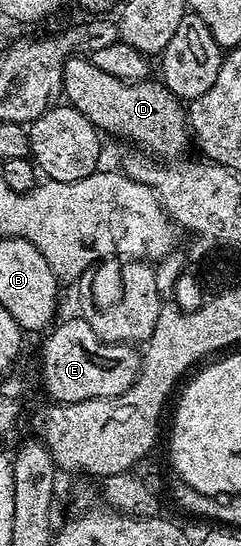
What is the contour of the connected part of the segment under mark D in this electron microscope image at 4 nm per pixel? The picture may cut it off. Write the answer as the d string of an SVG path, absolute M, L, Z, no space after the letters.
M71 56L63 66L62 94L65 101L88 116L99 131L106 133L107 130L118 138L127 138L155 159L181 159L186 145L191 145L187 107L161 81L125 82L96 68L89 57Z

